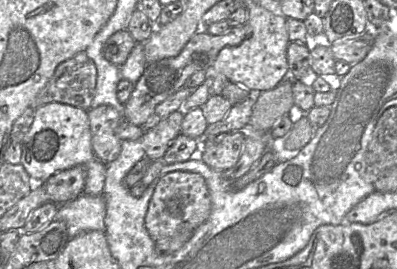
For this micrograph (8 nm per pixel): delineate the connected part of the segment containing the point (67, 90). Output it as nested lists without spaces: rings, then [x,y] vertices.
[[[85,51],[80,52],[56,67],[53,76],[38,93],[32,106],[38,108],[51,102],[59,102],[88,110],[92,108],[96,82],[97,69],[95,63],[87,56]]]

